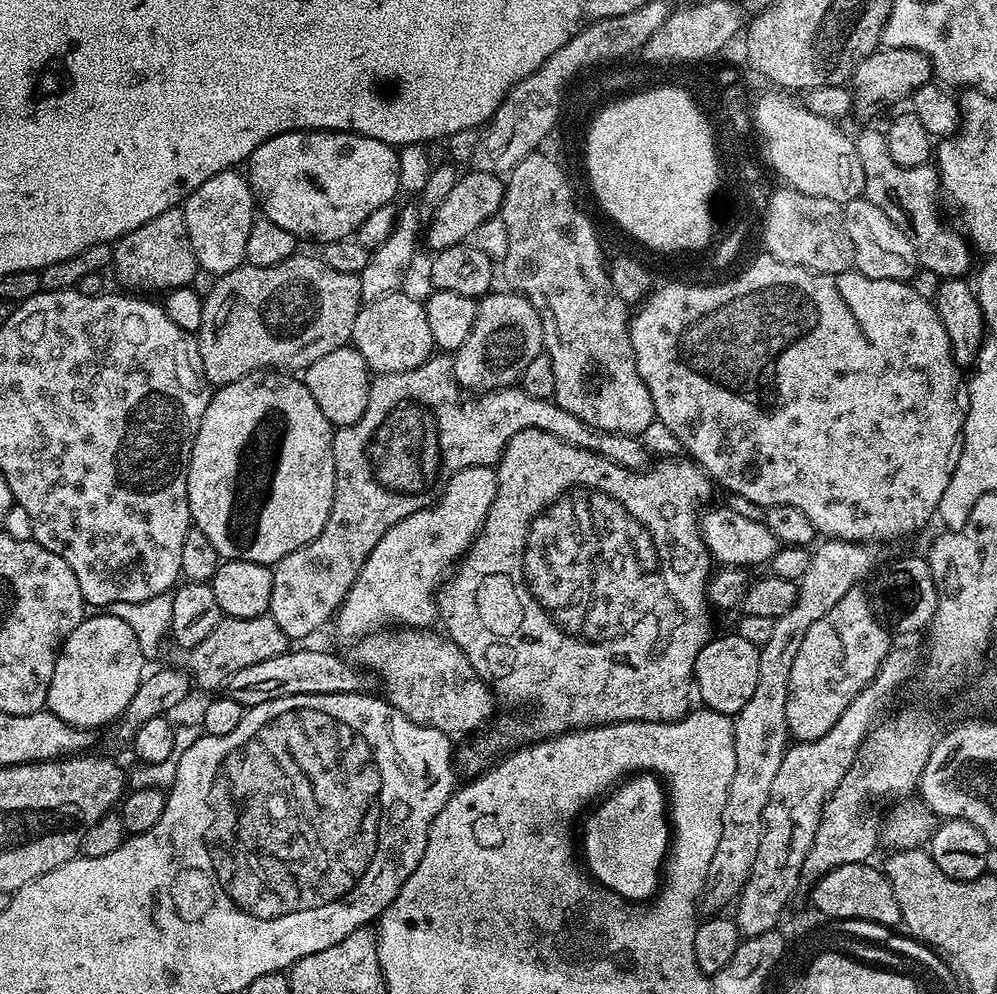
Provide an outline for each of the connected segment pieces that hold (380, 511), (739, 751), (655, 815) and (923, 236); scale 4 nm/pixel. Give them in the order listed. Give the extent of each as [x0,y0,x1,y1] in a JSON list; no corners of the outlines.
[[267,354,650,641],[702,538,877,910],[578,774,670,896],[854,128,973,278]]

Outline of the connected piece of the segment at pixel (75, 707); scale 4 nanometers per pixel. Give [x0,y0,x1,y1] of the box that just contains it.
[47,614,146,730]

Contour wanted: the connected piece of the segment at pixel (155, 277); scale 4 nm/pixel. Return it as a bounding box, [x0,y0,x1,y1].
[111,208,198,290]

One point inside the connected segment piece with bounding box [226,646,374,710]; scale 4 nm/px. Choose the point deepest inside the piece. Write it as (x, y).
(309, 670)

